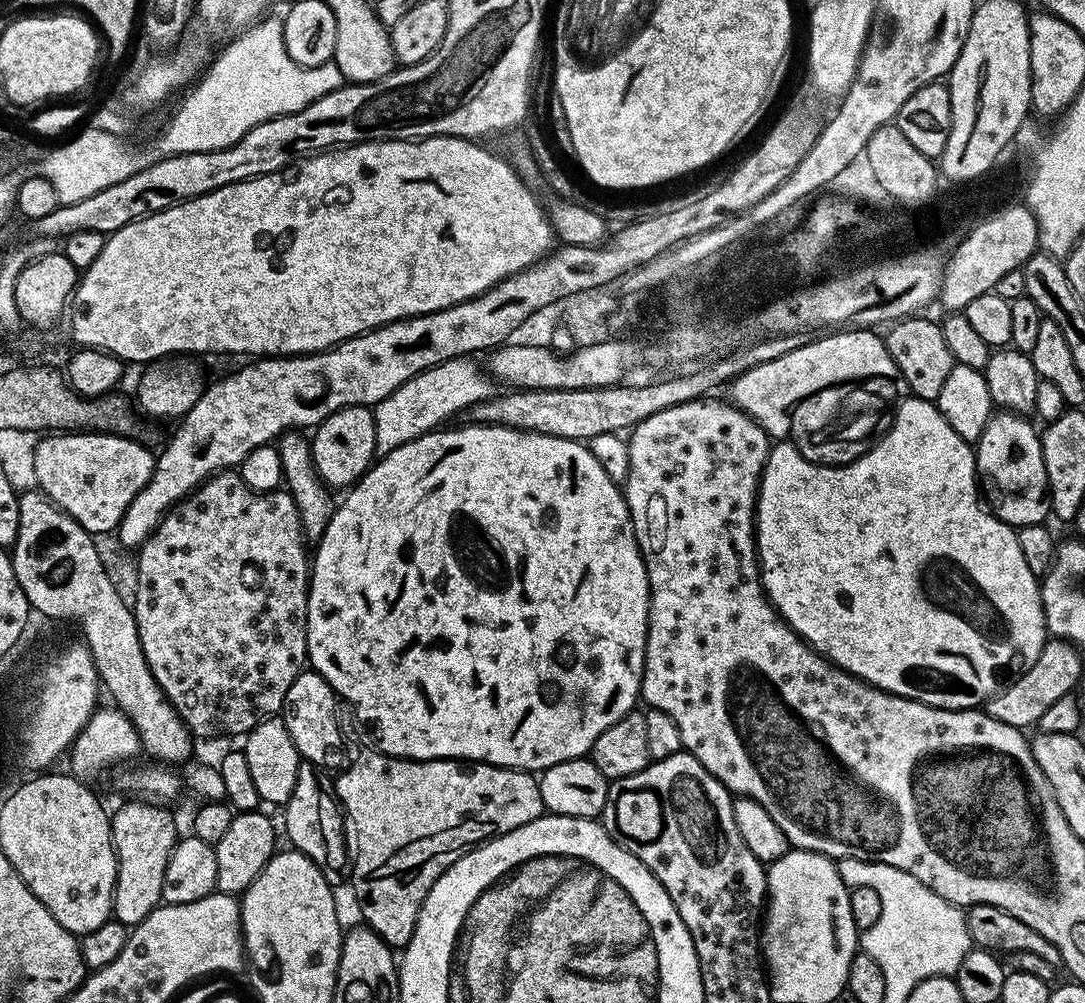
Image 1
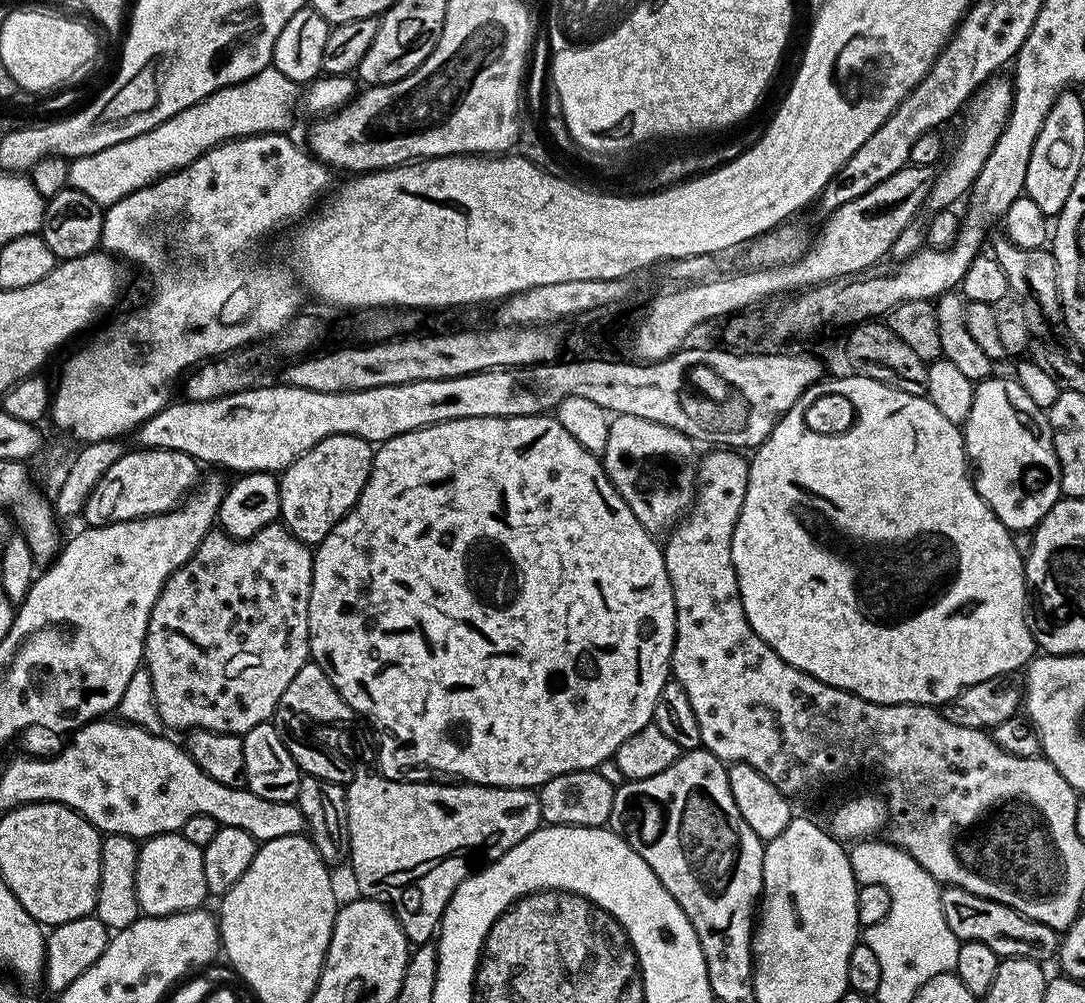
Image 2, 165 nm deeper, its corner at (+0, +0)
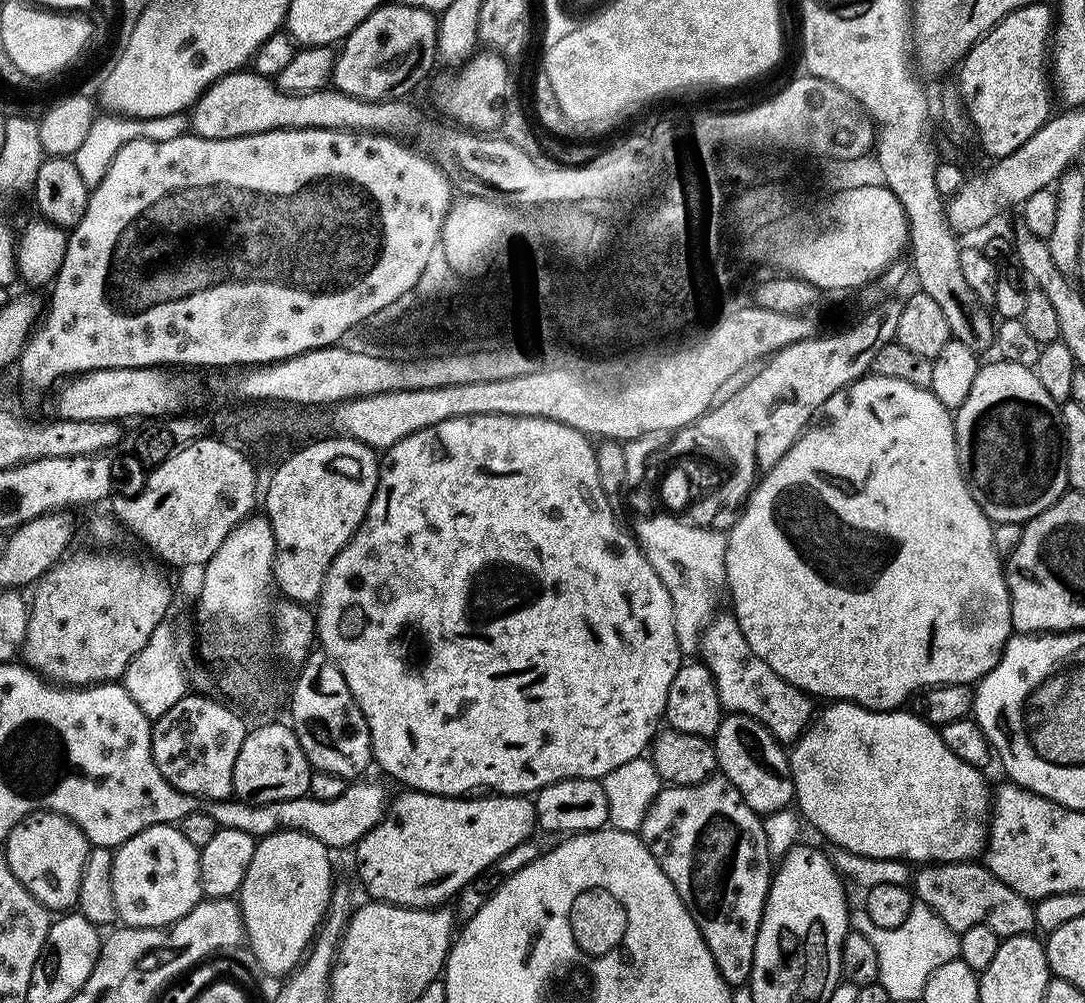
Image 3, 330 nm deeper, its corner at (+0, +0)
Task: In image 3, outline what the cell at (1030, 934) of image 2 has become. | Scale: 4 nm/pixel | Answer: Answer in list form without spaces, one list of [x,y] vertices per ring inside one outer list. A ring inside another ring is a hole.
[[[928,862],[923,866],[917,867],[914,872],[914,880],[916,876],[916,888],[914,887],[914,896],[919,903],[926,905],[934,914],[938,914],[938,918],[942,918],[942,922],[946,922],[946,926],[950,926],[950,930],[957,934],[970,930],[970,926],[990,926],[990,930],[994,930],[994,934],[998,934],[1001,938],[1006,936],[1027,936],[1037,931],[1036,927],[1036,909],[1033,901],[1028,900],[1022,894],[1018,894],[1014,890],[1010,890],[1010,886],[1006,886],[1006,882],[1002,882],[993,874],[989,868],[985,868],[980,862],[953,862],[950,864],[942,864],[939,862]]]

